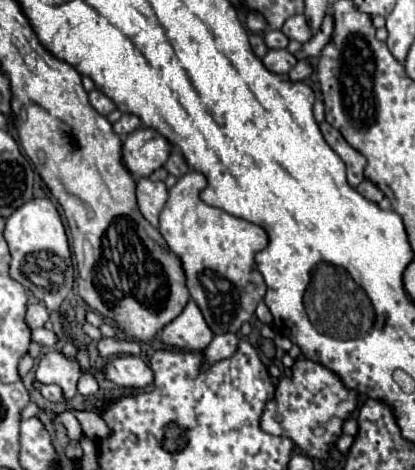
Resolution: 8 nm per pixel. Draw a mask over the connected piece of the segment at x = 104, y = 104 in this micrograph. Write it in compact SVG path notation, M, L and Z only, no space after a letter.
M93 90L93 92L89 92L89 100L91 100L91 104L93 104L93 108L99 112L99 114L103 114L103 116L107 116L109 112L113 112L115 110L115 104L113 104L113 100L109 98L109 96L105 96L101 90Z

